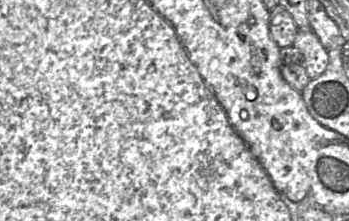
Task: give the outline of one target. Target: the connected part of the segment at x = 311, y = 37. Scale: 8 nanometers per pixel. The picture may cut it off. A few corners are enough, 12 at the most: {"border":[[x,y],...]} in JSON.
{"border":[[299,30],[302,52],[310,80],[325,72],[328,50],[312,30]]}

